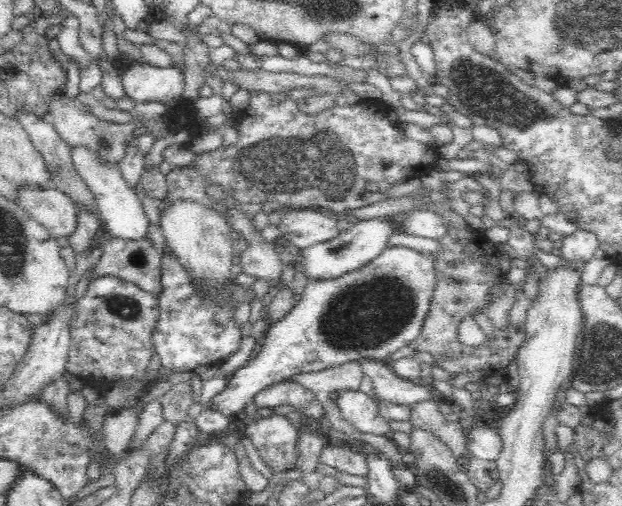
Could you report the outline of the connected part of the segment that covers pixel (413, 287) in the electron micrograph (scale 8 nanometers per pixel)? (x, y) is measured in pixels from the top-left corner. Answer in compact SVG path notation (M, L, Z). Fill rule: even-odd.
M394 246L386 248L369 263L344 273L341 277L308 280L301 299L288 314L271 324L265 334L265 343L253 358L232 373L225 388L216 393L214 398L207 402L207 406L229 417L242 412L246 402L252 400L263 388L289 380L294 374L318 372L352 360L358 361L360 358L388 362L388 356L392 352L410 345L422 330L434 290L432 258L432 255L423 255L404 246Z

